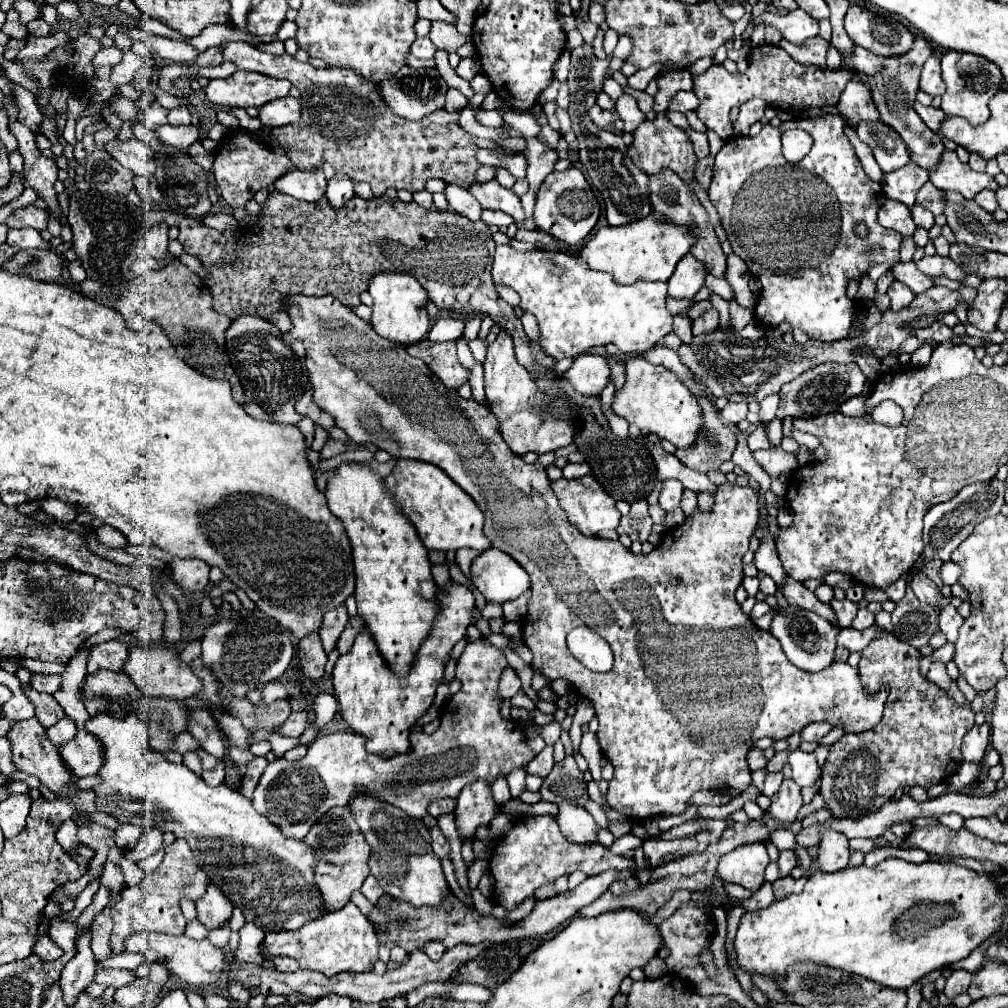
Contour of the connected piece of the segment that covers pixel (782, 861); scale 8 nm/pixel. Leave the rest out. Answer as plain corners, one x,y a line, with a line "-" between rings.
782,850
780,858
778,858
778,868
780,868
780,876
790,876
792,868
798,866
798,858
794,850

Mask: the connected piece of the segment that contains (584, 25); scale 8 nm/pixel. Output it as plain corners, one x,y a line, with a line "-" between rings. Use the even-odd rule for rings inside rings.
583,21
577,25
578,31
581,33
585,43
592,44
594,41
599,26
590,21

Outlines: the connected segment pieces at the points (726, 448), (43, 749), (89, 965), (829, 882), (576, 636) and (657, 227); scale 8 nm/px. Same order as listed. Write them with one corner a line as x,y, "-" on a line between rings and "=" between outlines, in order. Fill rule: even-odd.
706,394
696,396
696,400
702,408
702,422
710,422
710,428
704,430
704,440
698,440
686,450
676,450
676,456
684,466
706,474
710,470
718,470
722,462
732,460
732,452
736,448
736,434
726,424
722,424
718,408
=
36,717
16,722
14,728
8,732
8,738
10,738
10,744
12,744
12,760
14,760
18,770
40,778
40,782
44,786
48,786
52,792
66,790
68,792
66,798
78,796
82,792
76,786
78,778
72,776
72,772
68,772
68,768
64,766
64,760
60,760
60,754
56,752
56,746
48,740
46,729
38,722
=
86,926
78,932
76,956
64,966
64,972
60,976
64,1000
68,1006
72,1006
76,1002
76,996
94,980
96,960
94,960
90,942
92,942
92,930
90,926
=
886,858
874,868
844,868
834,874
816,870
800,894
790,894
780,902
742,916
734,938
736,968
780,980
788,976
792,964
812,960
814,964
858,974
884,988
906,990
924,974
966,958
1000,928
1002,910
1000,892
988,876
956,864
940,864
934,860
912,864
=
578,626
568,634
568,648
586,668
594,672
610,672
614,666
612,650
604,638
586,626
=
652,216
632,222
626,226
604,226
596,232
594,238
586,242
580,250
580,258
592,270
602,270
614,276
618,284
634,284
638,280
662,280
666,282
678,260
690,252
694,244
694,236
682,226
656,222

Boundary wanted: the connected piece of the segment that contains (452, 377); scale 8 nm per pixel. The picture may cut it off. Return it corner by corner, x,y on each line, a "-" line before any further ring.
420,340
414,346
406,348
410,356
416,356
428,364
428,368
444,382
446,388
458,390
470,380
470,370
464,368
456,356
456,344
454,342
430,342

